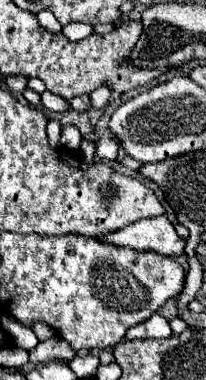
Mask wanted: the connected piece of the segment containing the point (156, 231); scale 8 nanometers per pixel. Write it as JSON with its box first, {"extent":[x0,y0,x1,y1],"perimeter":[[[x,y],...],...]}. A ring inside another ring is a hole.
{"extent":[99,214,187,256],"perimeter":[[[165,214],[157,218],[145,218],[99,240],[129,246],[135,250],[153,250],[165,256],[181,256],[185,254],[187,246],[187,240],[179,238],[179,234],[175,232],[173,224],[167,220]]]}

